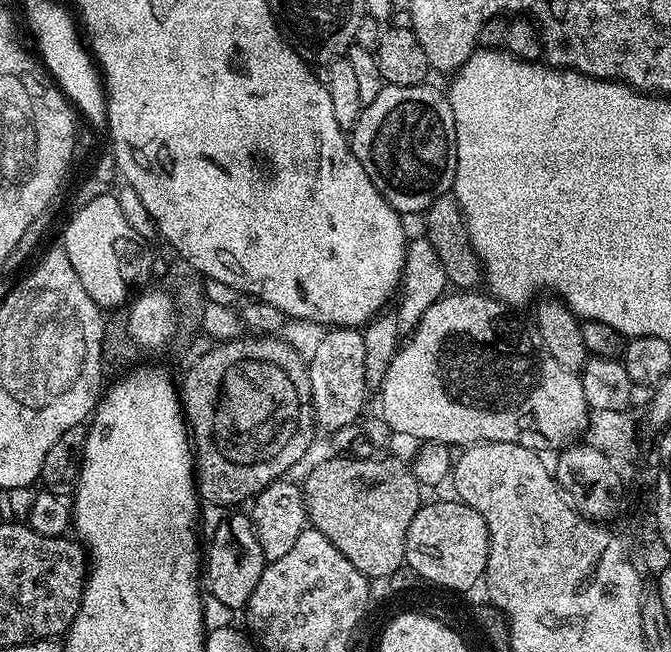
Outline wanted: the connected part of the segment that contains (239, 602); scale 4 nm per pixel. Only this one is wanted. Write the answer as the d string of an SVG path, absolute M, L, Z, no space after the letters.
M236 514L225 515L228 517L217 526L212 541L206 544L206 588L222 607L243 609L250 594L254 594L254 586L258 586L258 578L262 578L266 561L251 515L232 515Z

